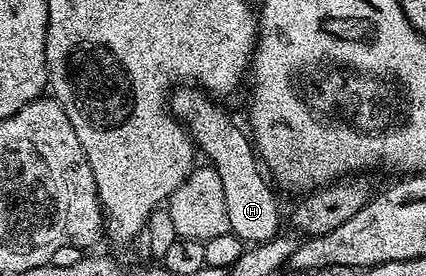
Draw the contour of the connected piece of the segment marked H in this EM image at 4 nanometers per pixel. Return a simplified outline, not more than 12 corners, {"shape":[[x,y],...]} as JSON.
{"shape":[[197,85],[170,114],[220,173],[229,234],[279,234],[275,188],[247,132]]}

